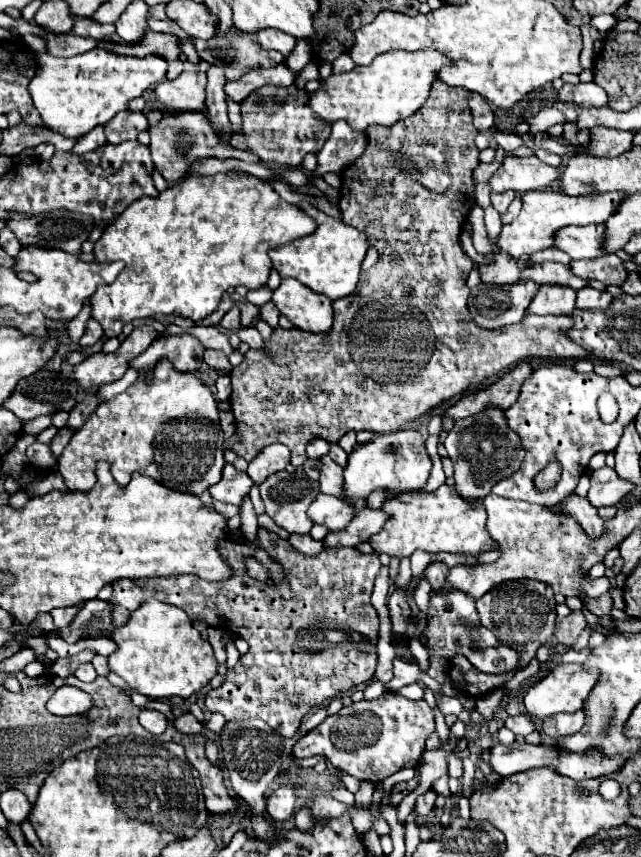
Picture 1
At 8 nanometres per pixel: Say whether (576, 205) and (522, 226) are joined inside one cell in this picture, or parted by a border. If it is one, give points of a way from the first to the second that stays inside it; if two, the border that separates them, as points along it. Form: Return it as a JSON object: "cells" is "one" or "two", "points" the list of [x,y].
{"cells":"one","points":[[550,217]]}

